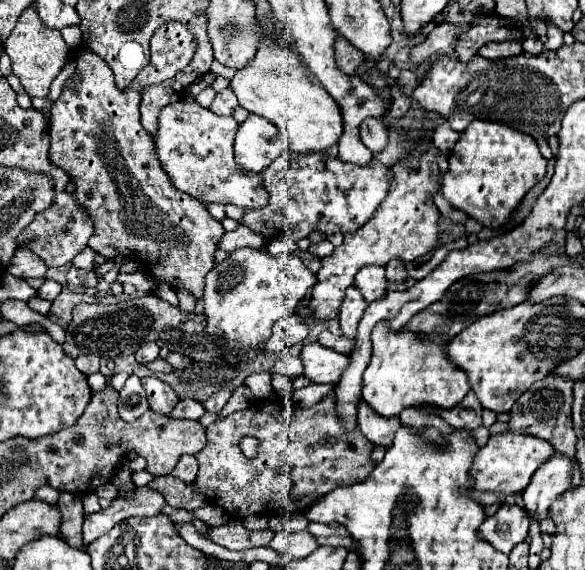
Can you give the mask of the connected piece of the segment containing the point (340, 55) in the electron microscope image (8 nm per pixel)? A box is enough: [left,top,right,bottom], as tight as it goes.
[334,36,364,74]

